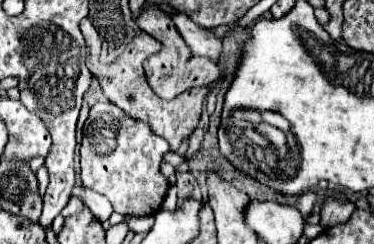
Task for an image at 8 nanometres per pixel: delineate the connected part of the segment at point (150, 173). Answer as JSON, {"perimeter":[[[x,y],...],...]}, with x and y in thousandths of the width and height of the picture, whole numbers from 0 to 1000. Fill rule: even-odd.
{"perimeter":[[[262,418],[246,434],[225,508],[225,557],[214,598],[214,730],[219,762],[278,795],[305,869],[342,885],[417,877],[455,770],[428,705],[433,639],[449,623],[444,574],[417,557],[390,500],[369,500],[337,475],[316,434],[294,418]]]}

